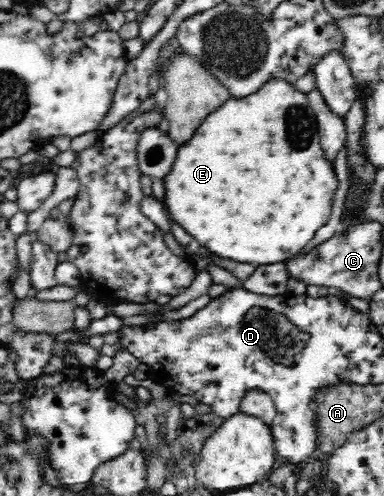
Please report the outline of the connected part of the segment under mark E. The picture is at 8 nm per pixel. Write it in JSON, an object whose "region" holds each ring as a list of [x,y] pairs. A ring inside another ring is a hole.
{"region":[[[273,77],[269,81],[265,81],[251,95],[239,98],[231,96],[213,113],[209,113],[195,130],[193,137],[178,145],[177,159],[173,163],[173,169],[162,180],[165,183],[165,213],[171,221],[181,225],[199,245],[207,247],[211,253],[217,253],[221,257],[235,259],[241,263],[257,263],[257,265],[279,263],[279,261],[293,257],[295,253],[299,253],[314,238],[316,231],[330,221],[334,196],[338,189],[335,169],[325,158],[320,146],[317,121],[308,100],[308,94],[298,91],[291,82],[285,81],[281,77]]]}

